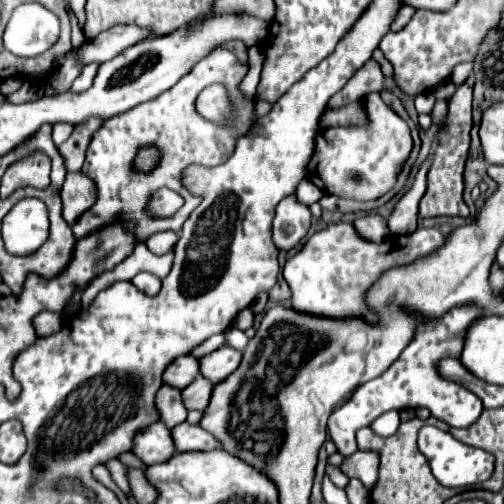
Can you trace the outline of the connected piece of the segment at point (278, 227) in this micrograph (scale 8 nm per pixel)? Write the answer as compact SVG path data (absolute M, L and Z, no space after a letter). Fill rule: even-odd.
M296 194L284 198L276 208L274 244L280 250L292 250L308 234L310 228L310 210L294 196Z

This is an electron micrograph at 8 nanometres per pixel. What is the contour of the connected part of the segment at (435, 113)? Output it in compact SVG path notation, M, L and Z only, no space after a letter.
M436 100L432 112L430 112L430 118L434 124L438 124L438 128L442 130L444 128L444 122L446 122L446 114L448 114L448 106L446 106L446 100Z

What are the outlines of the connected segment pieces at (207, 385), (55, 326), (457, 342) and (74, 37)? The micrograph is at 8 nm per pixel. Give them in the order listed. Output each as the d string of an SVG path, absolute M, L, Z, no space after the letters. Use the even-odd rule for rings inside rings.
M198 376L192 384L188 384L188 388L182 390L184 392L184 406L188 410L204 410L208 406L210 400L210 392L212 392L212 382L208 382L206 378Z
M40 312L34 320L34 328L38 336L52 336L60 332L64 326L64 314L52 314L52 312Z
M462 306L448 312L444 318L436 322L424 322L418 326L414 340L404 348L400 358L378 378L366 382L360 386L336 412L332 412L328 420L328 434L336 446L336 450L342 456L354 454L356 448L356 430L370 426L374 418L388 410L406 410L406 408L418 408L424 406L430 410L430 414L438 420L444 420L452 428L465 428L474 424L482 414L482 400L472 394L468 388L462 388L460 384L444 380L438 376L434 364L444 356L460 354L464 332L466 328L480 318L484 312L474 306Z
M69 3L66 5L66 10L72 26L72 34L71 34L72 46L73 47L82 46L86 42L86 38L83 31L78 26L77 19L74 13L72 12Z

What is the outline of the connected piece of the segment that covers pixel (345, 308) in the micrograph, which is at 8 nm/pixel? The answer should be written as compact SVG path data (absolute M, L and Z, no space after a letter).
M346 222L330 224L324 230L318 230L314 236L310 236L308 242L302 246L302 250L298 254L294 254L284 266L284 278L292 290L292 306L300 312L310 312L310 314L324 314L324 316L338 316L338 318L362 314L372 320L372 316L364 304L364 292L376 282L376 278L384 270L402 266L402 264L410 264L418 256L426 256L442 244L444 244L444 236L436 228L420 228L408 236L388 236L382 244L374 244L374 242L362 240L356 234L356 230L352 228L352 224L346 224Z

